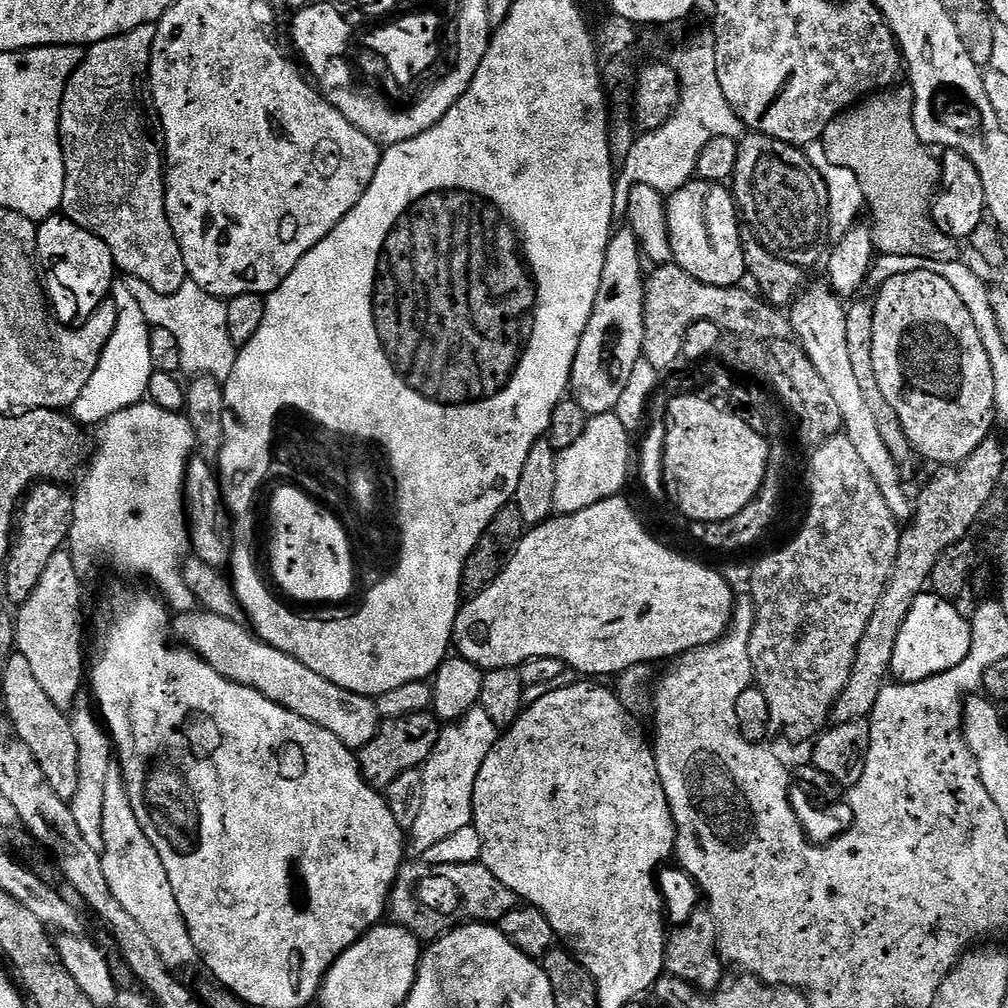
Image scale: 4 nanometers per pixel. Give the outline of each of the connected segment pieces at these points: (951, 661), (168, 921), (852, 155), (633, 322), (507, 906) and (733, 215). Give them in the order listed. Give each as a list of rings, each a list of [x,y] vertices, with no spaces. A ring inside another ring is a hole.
[[[931,590],[914,598],[914,606],[910,606],[910,614],[906,614],[906,622],[902,622],[902,630],[898,630],[898,640],[894,642],[890,672],[899,683],[922,682],[946,670],[954,670],[954,666],[970,654],[972,625],[969,617],[963,616],[956,607],[953,601],[944,600]]]
[[[116,764],[106,773],[102,805],[102,842],[100,861],[106,882],[109,883],[114,898],[137,919],[138,926],[153,943],[163,964],[175,972],[197,964],[199,956],[185,919],[181,916],[177,899],[174,898],[173,886],[170,885],[166,868],[162,866],[158,852],[138,825],[138,818],[135,817],[129,795],[126,794],[120,767]]]
[[[893,86],[870,96],[865,96],[859,104],[854,104],[824,128],[822,143],[826,150],[826,158],[834,166],[842,166],[850,170],[854,178],[858,178],[858,186],[862,186],[862,194],[867,215],[872,215],[870,229],[873,246],[880,256],[906,255],[922,258],[930,263],[954,263],[961,259],[961,245],[953,236],[942,234],[932,221],[932,201],[934,193],[940,186],[940,160],[933,149],[918,138],[918,130],[914,130],[914,94],[911,87]]]
[[[630,230],[623,231],[617,231],[608,242],[598,298],[590,322],[578,342],[578,354],[572,367],[571,399],[576,400],[590,418],[616,409],[622,390],[626,390],[626,381],[644,354],[646,268],[640,265],[642,253],[636,236]]]
[[[406,862],[396,875],[396,885],[388,898],[388,912],[391,923],[410,930],[421,942],[431,942],[462,924],[496,924],[506,914],[518,906],[518,898],[486,866],[479,862],[470,864],[425,864],[423,862]]]
[[[693,178],[683,184],[666,200],[668,206],[668,233],[672,247],[672,259],[682,270],[690,272],[694,278],[711,282],[714,286],[735,288],[739,279],[745,274],[740,269],[744,261],[744,241],[742,239],[742,220],[738,215],[736,201],[724,184],[712,184],[709,180]]]

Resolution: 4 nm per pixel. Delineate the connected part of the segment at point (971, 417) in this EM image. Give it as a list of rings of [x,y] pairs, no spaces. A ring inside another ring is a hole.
[[[926,269],[918,270],[916,273],[898,274],[890,278],[884,284],[879,285],[877,296],[874,296],[872,309],[874,310],[874,378],[882,398],[894,406],[894,414],[898,414],[898,422],[902,422],[902,430],[906,434],[909,444],[912,446],[913,453],[917,457],[925,456],[928,460],[933,460],[936,466],[951,466],[960,464],[984,440],[989,439],[991,428],[996,424],[995,418],[995,396],[994,396],[994,379],[993,371],[990,366],[989,355],[984,346],[982,346],[982,337],[978,334],[978,329],[974,326],[974,321],[970,318],[970,313],[966,310],[965,303],[958,296],[957,291],[953,289],[945,278],[939,277],[936,272],[928,272]]]

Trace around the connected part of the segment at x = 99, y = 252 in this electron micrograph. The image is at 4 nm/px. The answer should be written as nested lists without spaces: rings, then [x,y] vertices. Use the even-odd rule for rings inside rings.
[[[63,214],[52,216],[49,220],[39,221],[36,230],[36,254],[41,265],[48,267],[48,272],[76,299],[76,304],[84,314],[90,313],[112,294],[112,284],[118,279],[118,269],[110,254],[110,246],[102,242],[90,230],[78,226]]]

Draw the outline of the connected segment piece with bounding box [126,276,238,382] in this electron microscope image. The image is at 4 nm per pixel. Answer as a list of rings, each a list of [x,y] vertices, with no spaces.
[[[133,276],[127,277],[126,281],[149,325],[174,334],[178,350],[182,350],[180,367],[185,373],[213,376],[221,382],[230,378],[238,350],[230,342],[230,330],[226,330],[226,303],[221,297],[206,294],[202,286],[190,279],[185,280],[174,294],[158,294],[158,290],[150,290],[146,282]]]

